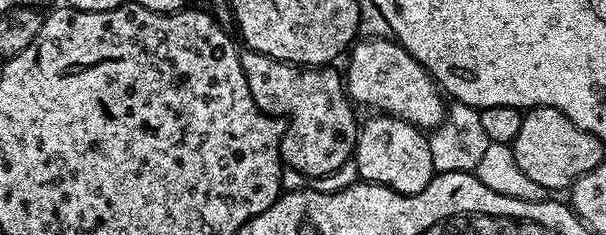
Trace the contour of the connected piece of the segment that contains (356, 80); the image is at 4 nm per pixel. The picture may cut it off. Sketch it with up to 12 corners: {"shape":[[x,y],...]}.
{"shape":[[394,39],[350,50],[356,106],[424,131],[443,121],[444,94]]}

